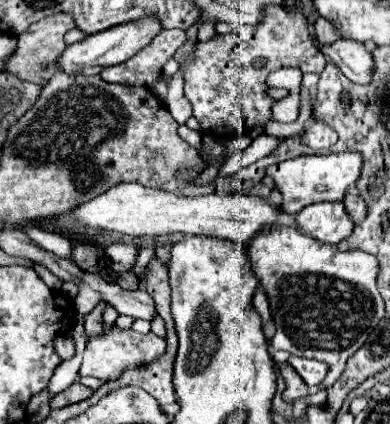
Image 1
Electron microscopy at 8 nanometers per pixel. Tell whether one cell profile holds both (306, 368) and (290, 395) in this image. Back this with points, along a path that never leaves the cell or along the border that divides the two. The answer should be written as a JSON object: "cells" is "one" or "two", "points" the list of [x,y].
{"cells":"two","points":[[287,362],[296,370],[296,373],[300,375],[300,377],[304,380],[304,383],[306,383],[307,388],[311,390]]}

